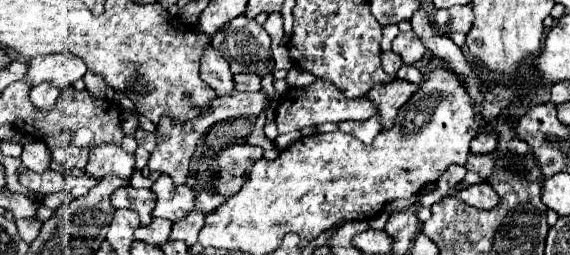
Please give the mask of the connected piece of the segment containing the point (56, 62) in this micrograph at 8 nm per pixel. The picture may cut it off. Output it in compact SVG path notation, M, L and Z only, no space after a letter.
M50 54L36 56L28 64L26 78L36 86L44 80L50 80L56 88L64 90L86 74L86 64L74 54Z

